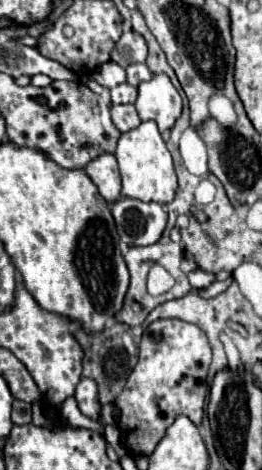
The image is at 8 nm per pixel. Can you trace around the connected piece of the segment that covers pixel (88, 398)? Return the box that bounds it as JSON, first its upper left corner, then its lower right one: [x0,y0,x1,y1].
[75,379,101,419]

